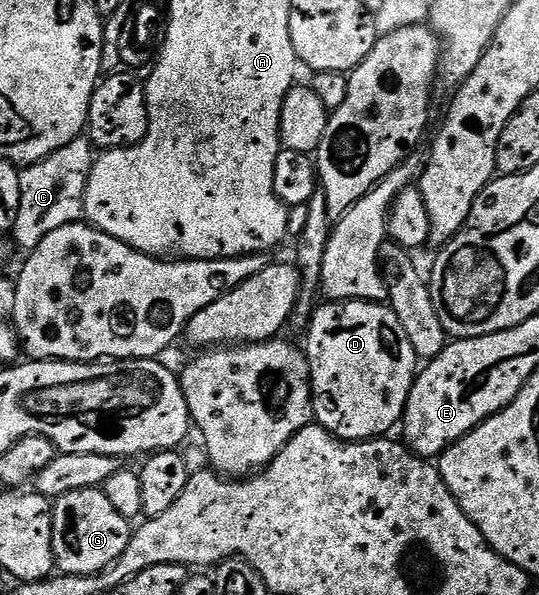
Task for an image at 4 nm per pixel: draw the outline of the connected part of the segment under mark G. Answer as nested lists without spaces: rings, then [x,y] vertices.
[[[102,488],[69,491],[69,495],[54,502],[53,508],[53,549],[60,574],[100,573],[123,554],[131,541],[132,522],[123,517],[113,503],[109,503]]]

